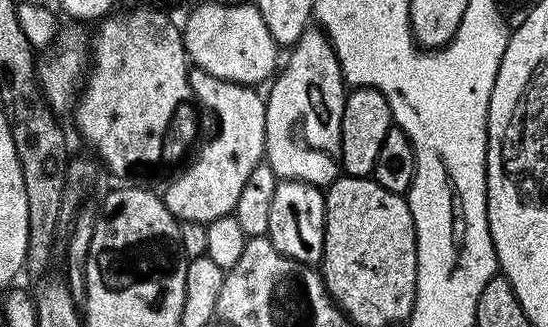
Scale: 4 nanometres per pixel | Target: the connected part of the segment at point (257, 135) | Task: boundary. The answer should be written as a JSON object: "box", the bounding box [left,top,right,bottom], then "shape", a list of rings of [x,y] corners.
{"box":[162,69,265,224],"shape":[[[199,69],[189,70],[188,80],[199,110],[216,122],[216,132],[212,139],[199,144],[188,166],[162,191],[162,198],[166,209],[177,221],[185,219],[209,224],[218,217],[235,212],[242,185],[246,185],[246,177],[250,177],[250,173],[254,173],[254,169],[265,158],[265,100],[261,92],[259,95],[256,92],[259,90],[251,86],[220,80]]]}

